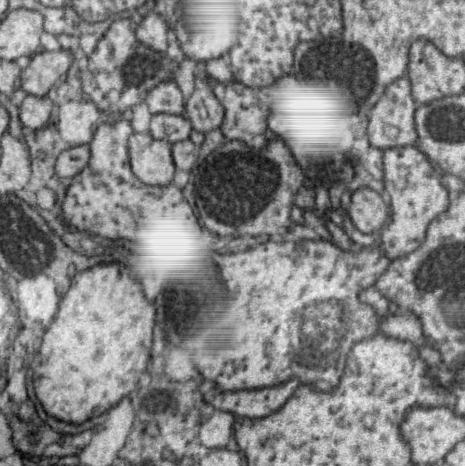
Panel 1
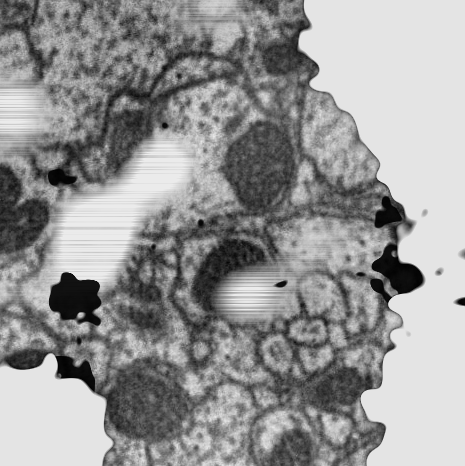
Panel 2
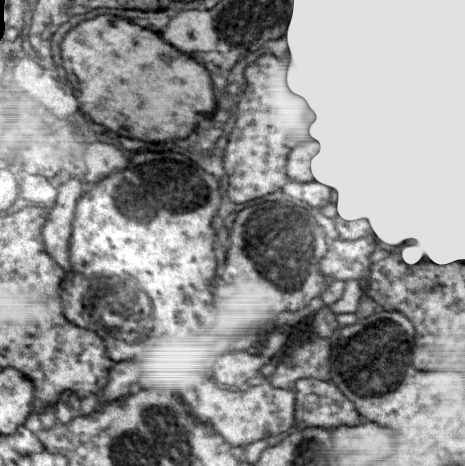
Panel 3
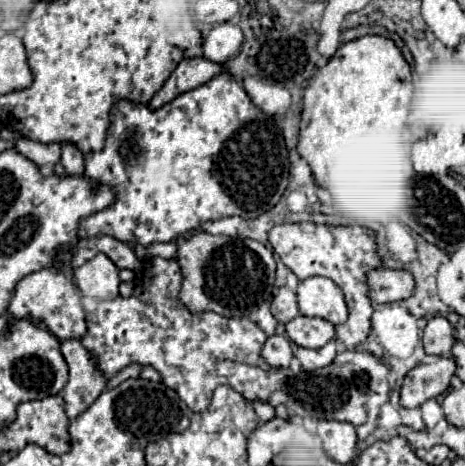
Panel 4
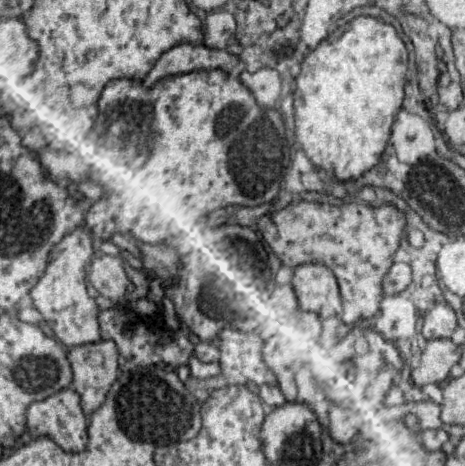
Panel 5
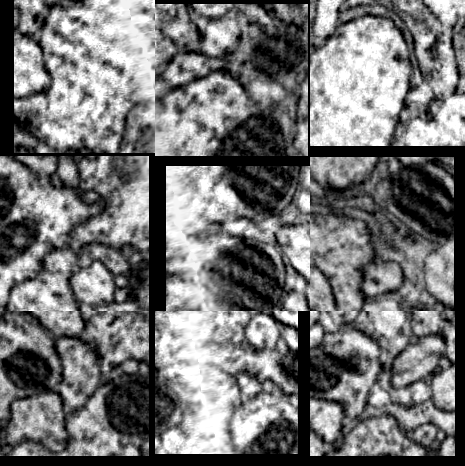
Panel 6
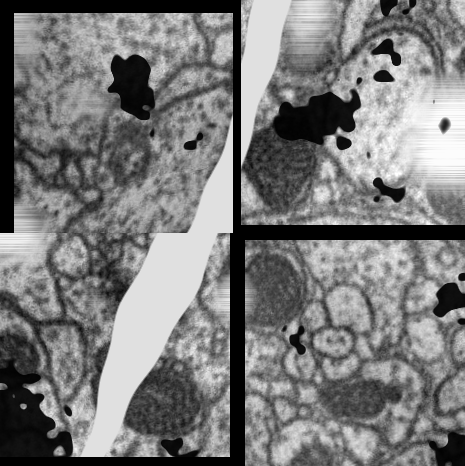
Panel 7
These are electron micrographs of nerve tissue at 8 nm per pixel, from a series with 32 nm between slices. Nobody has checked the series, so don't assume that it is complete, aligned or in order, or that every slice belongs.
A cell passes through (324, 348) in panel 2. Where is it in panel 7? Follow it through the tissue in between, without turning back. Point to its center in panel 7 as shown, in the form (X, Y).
(335, 370)

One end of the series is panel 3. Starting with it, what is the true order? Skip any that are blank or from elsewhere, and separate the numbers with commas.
3, 5, 1, 2, 7, 6, 4

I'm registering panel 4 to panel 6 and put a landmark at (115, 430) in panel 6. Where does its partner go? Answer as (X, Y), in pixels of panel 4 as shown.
(120, 432)

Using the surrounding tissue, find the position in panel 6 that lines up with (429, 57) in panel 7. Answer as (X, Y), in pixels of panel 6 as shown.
(403, 42)

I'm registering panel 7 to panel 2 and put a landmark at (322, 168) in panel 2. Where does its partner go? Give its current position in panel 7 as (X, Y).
(346, 165)

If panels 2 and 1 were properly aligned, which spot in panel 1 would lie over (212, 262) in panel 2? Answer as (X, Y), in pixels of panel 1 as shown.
(256, 207)

